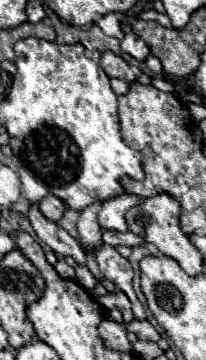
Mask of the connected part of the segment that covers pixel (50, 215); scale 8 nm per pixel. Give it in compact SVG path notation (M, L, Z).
M46 195L46 197L40 201L40 211L42 211L42 215L44 215L46 219L58 223L58 221L62 219L64 211L66 211L66 205L64 205L62 199L58 199L58 197L54 197L54 195Z

